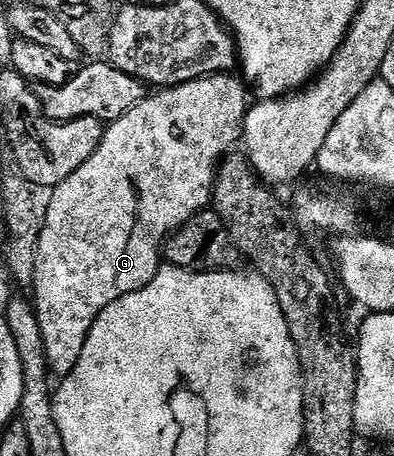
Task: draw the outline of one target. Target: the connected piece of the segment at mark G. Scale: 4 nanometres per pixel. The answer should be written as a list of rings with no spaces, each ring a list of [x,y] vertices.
[[[222,73],[207,75],[203,79],[192,79],[174,87],[157,89],[146,94],[139,105],[135,105],[127,113],[123,113],[123,117],[119,117],[104,128],[101,143],[91,153],[91,157],[87,157],[87,161],[83,161],[79,169],[75,169],[59,186],[55,187],[51,205],[46,206],[46,219],[39,233],[37,256],[34,261],[35,273],[31,286],[32,293],[37,294],[37,299],[35,298],[37,320],[39,329],[43,333],[45,356],[54,376],[64,376],[77,364],[79,353],[83,351],[89,331],[93,328],[93,322],[97,320],[99,313],[103,313],[103,309],[107,309],[107,305],[111,305],[119,297],[127,297],[127,293],[135,293],[143,289],[153,280],[158,267],[163,263],[161,250],[166,236],[178,230],[182,225],[196,220],[200,216],[197,214],[204,207],[210,206],[213,198],[213,182],[217,179],[217,168],[221,160],[234,150],[233,142],[236,144],[241,138],[241,124],[245,122],[247,110],[245,91],[247,92],[246,84],[236,74]]]

